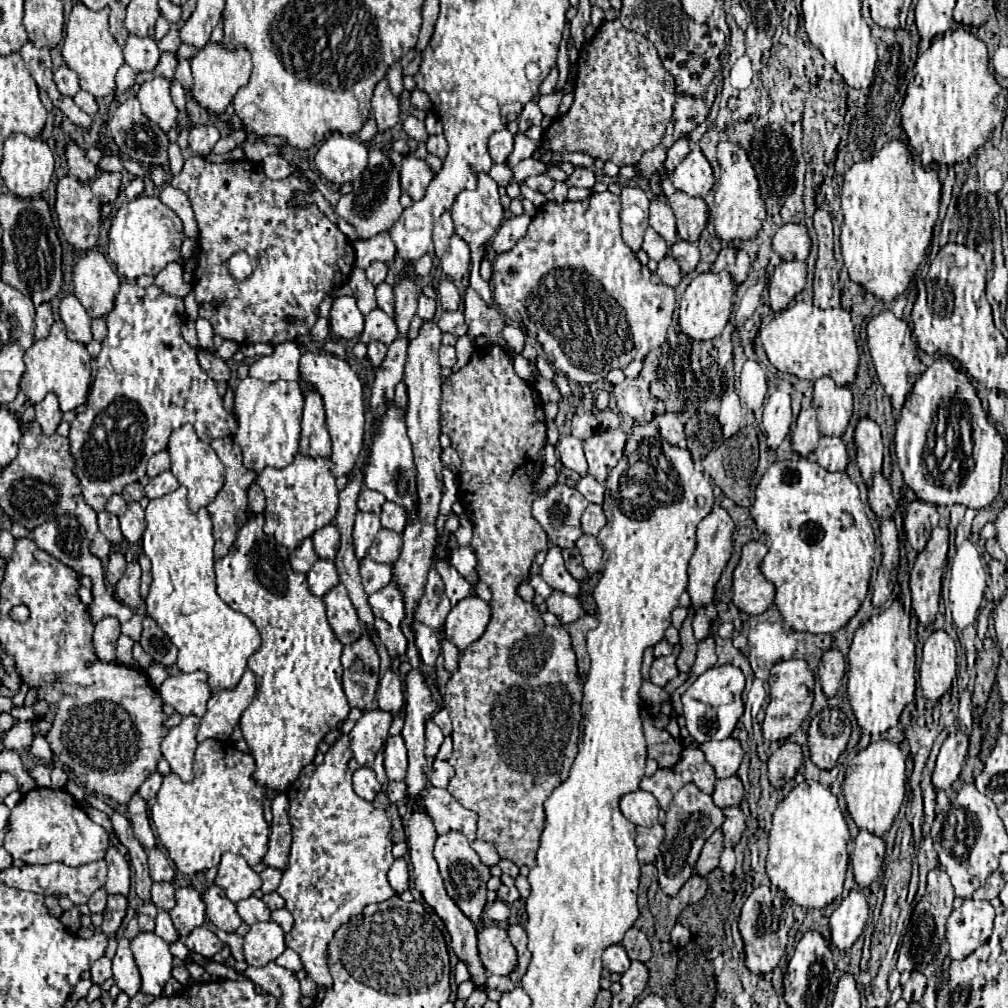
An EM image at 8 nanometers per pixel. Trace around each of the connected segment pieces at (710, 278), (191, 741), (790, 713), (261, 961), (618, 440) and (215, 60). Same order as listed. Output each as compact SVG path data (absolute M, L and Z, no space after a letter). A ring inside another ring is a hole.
M729 272L697 274L681 298L681 306L679 306L681 332L695 340L711 340L711 338L719 336L723 332L725 324L729 322L729 316L733 310L733 302L731 302L733 288L735 288L735 284L733 284L733 278Z
M183 716L181 724L171 728L165 740L161 742L163 758L171 764L171 770L181 776L181 780L193 780L193 756L199 746L195 740L197 728L201 718L199 716Z
M785 660L785 662L777 662L771 668L771 700L767 704L765 710L765 720L763 720L763 736L765 740L787 740L791 734L795 734L801 726L801 722L809 716L811 704L813 704L813 684L815 684L815 676L809 670L805 660Z
M257 922L245 936L245 962L249 966L265 966L285 950L285 932L275 922Z
M623 428L601 430L585 440L585 456L589 462L589 474L605 484L609 470L621 458L621 448L625 446L627 434Z
M209 40L193 58L191 58L191 70L193 70L193 98L203 106L213 110L215 114L225 112L233 96L241 86L249 82L249 72L251 72L251 54L247 48L237 46L237 48L227 48L223 42L213 42Z

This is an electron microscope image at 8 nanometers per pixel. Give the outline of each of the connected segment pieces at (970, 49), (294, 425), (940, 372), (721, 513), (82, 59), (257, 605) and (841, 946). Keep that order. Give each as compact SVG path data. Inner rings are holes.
M965 28L945 32L917 58L913 80L901 106L901 126L921 164L957 164L975 154L987 142L995 124L995 100L1001 86L989 74L987 46Z
M251 376L241 380L239 386L235 388L235 416L237 416L237 424L239 424L237 434L235 434L235 442L241 448L245 468L249 468L253 472L261 472L267 466L285 468L287 464L291 464L293 456L299 450L302 412L303 394L301 394L297 382L285 382L285 380L263 382L263 380L257 380Z
M939 356L913 384L913 390L909 392L905 400L905 408L901 410L901 420L897 422L897 434L894 437L895 452L899 458L899 468L903 472L905 484L917 494L919 500L935 504L935 506L953 506L963 504L967 508L979 510L993 502L993 498L999 494L999 480L1001 480L1001 468L1003 468L1003 438L995 430L995 426L989 422L981 400L975 394L975 388L971 386L969 378L955 370L955 366L949 362L949 358ZM943 398L959 398L963 402L965 414L969 414L969 422L975 424L971 430L971 456L963 450L959 450L959 460L933 460L933 452L927 446L927 430L933 424L933 414L937 412Z
M715 498L713 510L711 514L707 514L699 526L697 526L697 548L695 554L689 562L689 586L687 592L691 596L691 604L697 608L701 606L709 606L713 602L713 592L715 592L715 584L731 556L731 534L733 534L733 520L727 514L727 510L721 508L721 498Z
M75 2L67 18L65 40L61 46L65 64L77 72L81 88L91 92L95 98L103 98L115 92L115 72L123 64L123 50L109 32L107 16L109 16L109 8L89 10L83 2Z
M257 514L249 520L249 524L245 524L245 528L241 528L229 554L215 562L215 572L217 594L221 596L221 600L227 602L233 610L251 618L251 622L259 628L263 640L261 648L253 656L249 656L247 662L249 670L253 670L257 676L257 696L243 712L239 722L243 738L257 762L253 780L269 790L285 792L287 786L297 780L301 768L313 762L317 746L325 738L325 734L347 718L349 702L343 694L343 667L339 662L343 644L337 640L327 622L325 604L321 598L309 592L305 574L293 572L293 568L289 566L287 548L279 546L271 536L265 536L263 522L263 514Z
M861 890L849 892L849 896L843 898L843 902L831 914L829 920L831 946L839 952L849 950L853 942L861 936L867 918L869 918L869 906L865 894Z

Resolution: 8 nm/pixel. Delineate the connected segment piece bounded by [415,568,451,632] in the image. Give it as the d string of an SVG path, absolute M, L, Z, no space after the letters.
M435 568L429 570L427 584L425 584L425 596L419 600L419 608L415 612L415 620L427 624L433 632L437 632L449 614L449 598L445 596L445 584Z

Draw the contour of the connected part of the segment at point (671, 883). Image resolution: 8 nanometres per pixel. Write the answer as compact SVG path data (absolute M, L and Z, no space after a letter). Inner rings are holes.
M693 782L685 784L673 798L667 820L665 820L665 840L661 844L661 860L657 860L657 872L659 872L659 886L667 896L675 896L681 886L689 880L693 874L697 856L705 844L705 840L723 824L725 816L719 806L713 804L713 798L703 794Z

